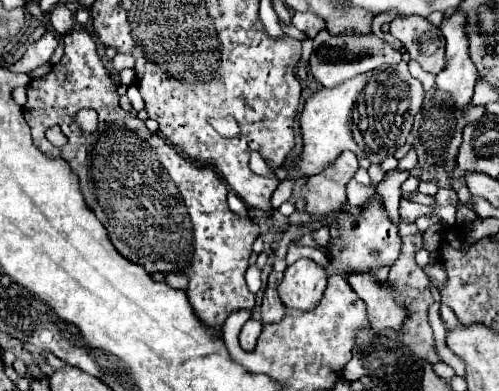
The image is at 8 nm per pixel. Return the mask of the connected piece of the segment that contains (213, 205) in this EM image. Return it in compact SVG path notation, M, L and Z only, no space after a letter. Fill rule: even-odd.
M74 29L72 33L64 35L62 61L54 65L46 77L32 79L32 83L28 85L24 117L32 129L34 145L44 155L68 161L70 169L78 175L86 205L104 225L114 249L118 249L122 257L126 257L128 261L136 261L148 273L182 273L188 277L186 295L204 327L220 331L230 313L254 309L254 293L250 293L244 281L244 273L248 269L248 257L252 255L252 243L258 239L258 225L252 219L236 217L228 209L228 189L212 169L198 167L192 161L184 159L170 143L148 131L144 121L120 109L116 85L108 69L100 61L96 43L86 29ZM84 107L96 107L98 111L98 129L94 133L82 133L72 123L74 113ZM56 123L68 137L68 143L64 147L54 147L44 135L46 129L54 127Z

